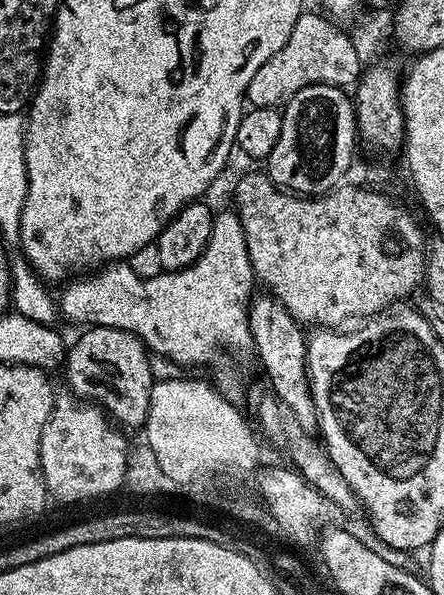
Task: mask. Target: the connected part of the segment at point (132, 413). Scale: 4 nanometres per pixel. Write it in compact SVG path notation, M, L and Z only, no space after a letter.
M91 327L75 344L66 348L65 370L70 394L88 400L100 407L111 416L116 424L127 427L142 428L147 421L149 401L151 400L151 363L147 360L148 348L131 331L122 331L116 327Z

